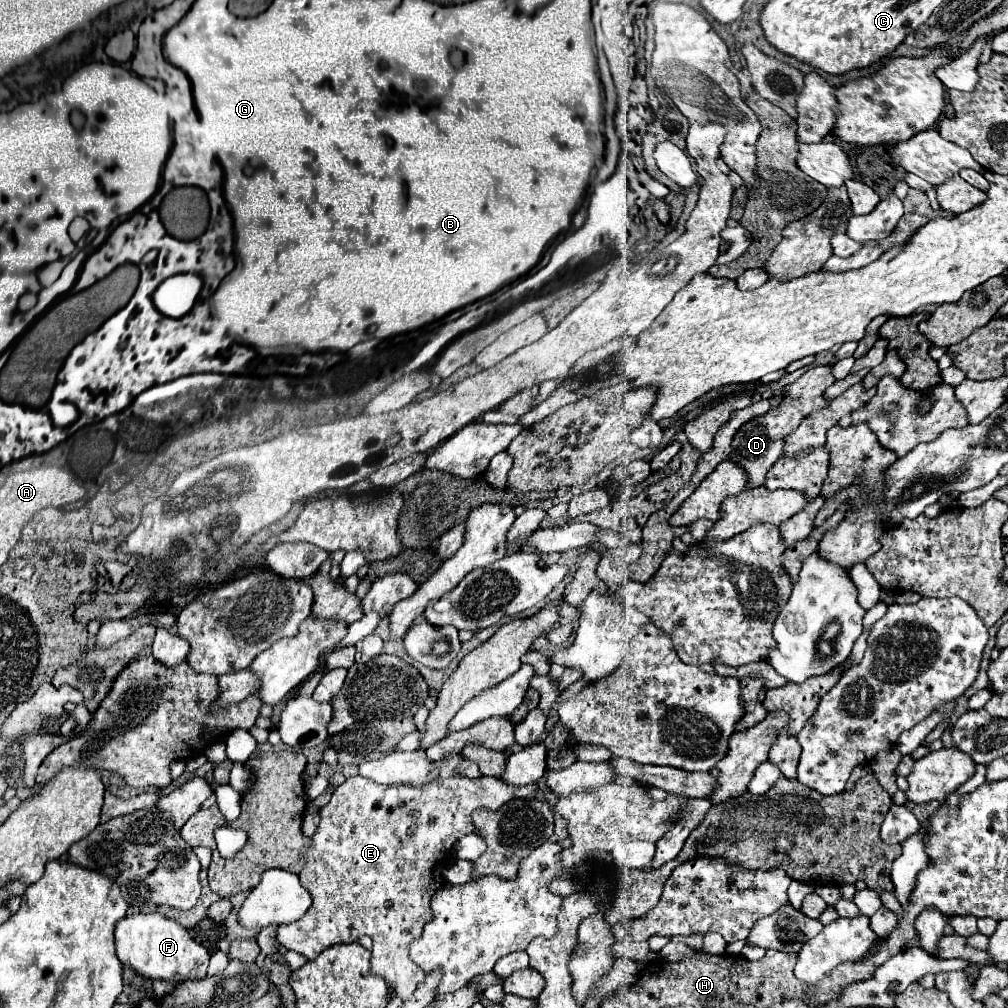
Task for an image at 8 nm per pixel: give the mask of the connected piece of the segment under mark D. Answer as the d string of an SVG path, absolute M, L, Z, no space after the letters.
M815 366L815 368L811 368L797 382L793 382L793 384L783 388L783 400L781 400L781 404L775 410L771 410L771 412L767 412L763 416L753 418L751 422L747 422L735 434L731 462L739 464L747 472L751 488L763 486L767 470L777 462L779 456L783 456L783 438L791 430L795 430L807 414L811 414L813 410L821 410L821 408L825 408L829 404L829 400L823 396L823 392L833 382L835 382L835 378L831 374L831 366Z

